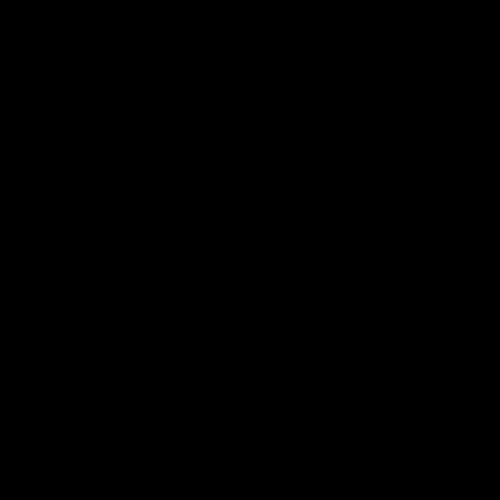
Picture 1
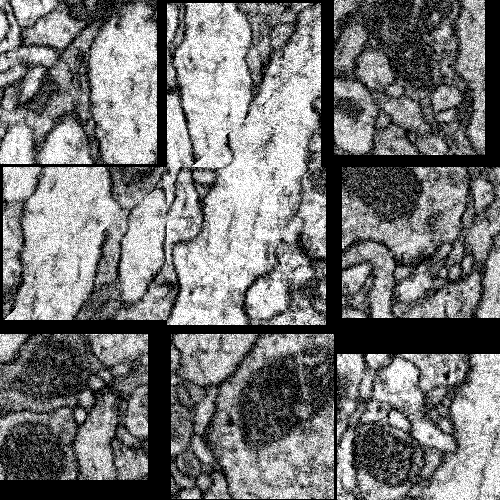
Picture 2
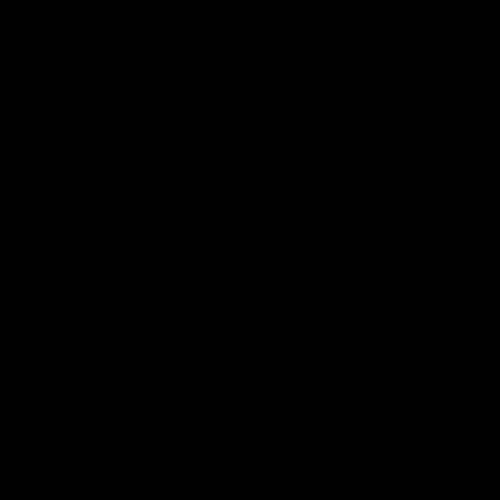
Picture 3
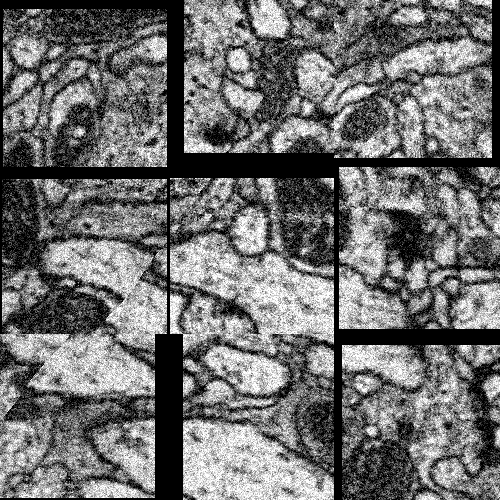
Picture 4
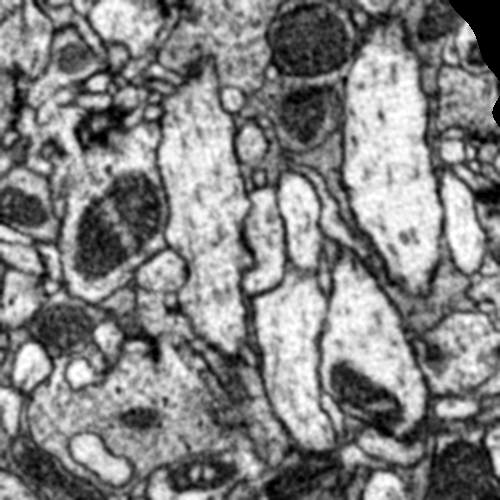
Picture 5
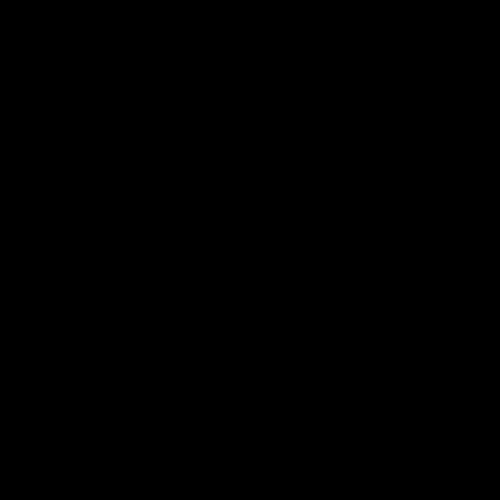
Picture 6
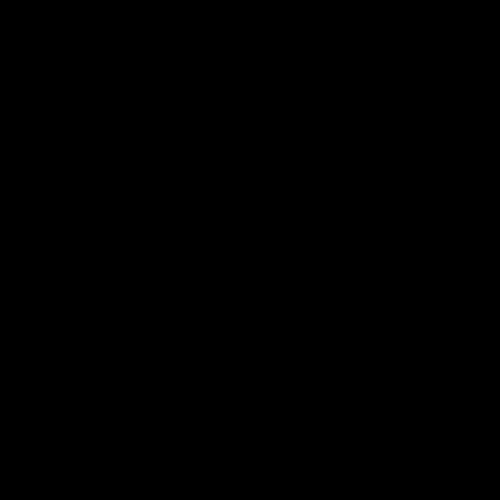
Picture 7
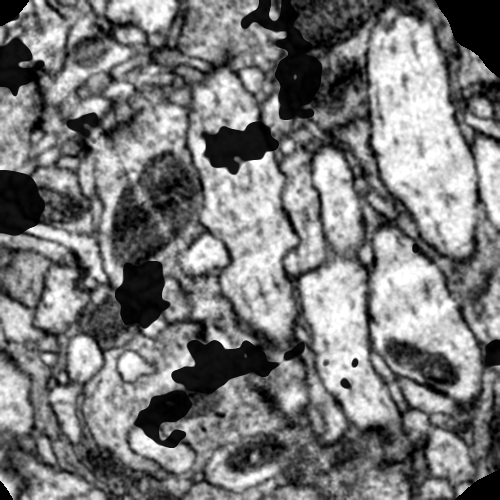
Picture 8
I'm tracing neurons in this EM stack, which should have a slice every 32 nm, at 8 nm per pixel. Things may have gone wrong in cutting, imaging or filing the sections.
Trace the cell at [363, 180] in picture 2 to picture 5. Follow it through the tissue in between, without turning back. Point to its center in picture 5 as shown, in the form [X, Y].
[140, 411]

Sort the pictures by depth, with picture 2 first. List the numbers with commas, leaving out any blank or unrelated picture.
2, 8, 5, 4

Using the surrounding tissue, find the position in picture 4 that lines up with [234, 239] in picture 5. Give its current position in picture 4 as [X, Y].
[238, 310]

